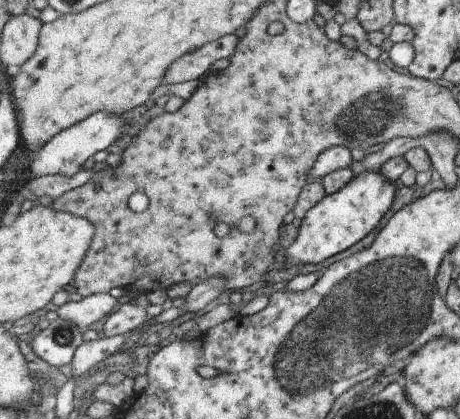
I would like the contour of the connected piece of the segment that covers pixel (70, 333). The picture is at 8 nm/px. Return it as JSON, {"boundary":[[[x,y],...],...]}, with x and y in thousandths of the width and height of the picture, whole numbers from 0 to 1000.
{"boundary":[[[126,757],[65,811],[70,852],[80,850],[100,869],[130,878],[154,864],[161,835],[178,816],[178,795],[152,764]]]}

